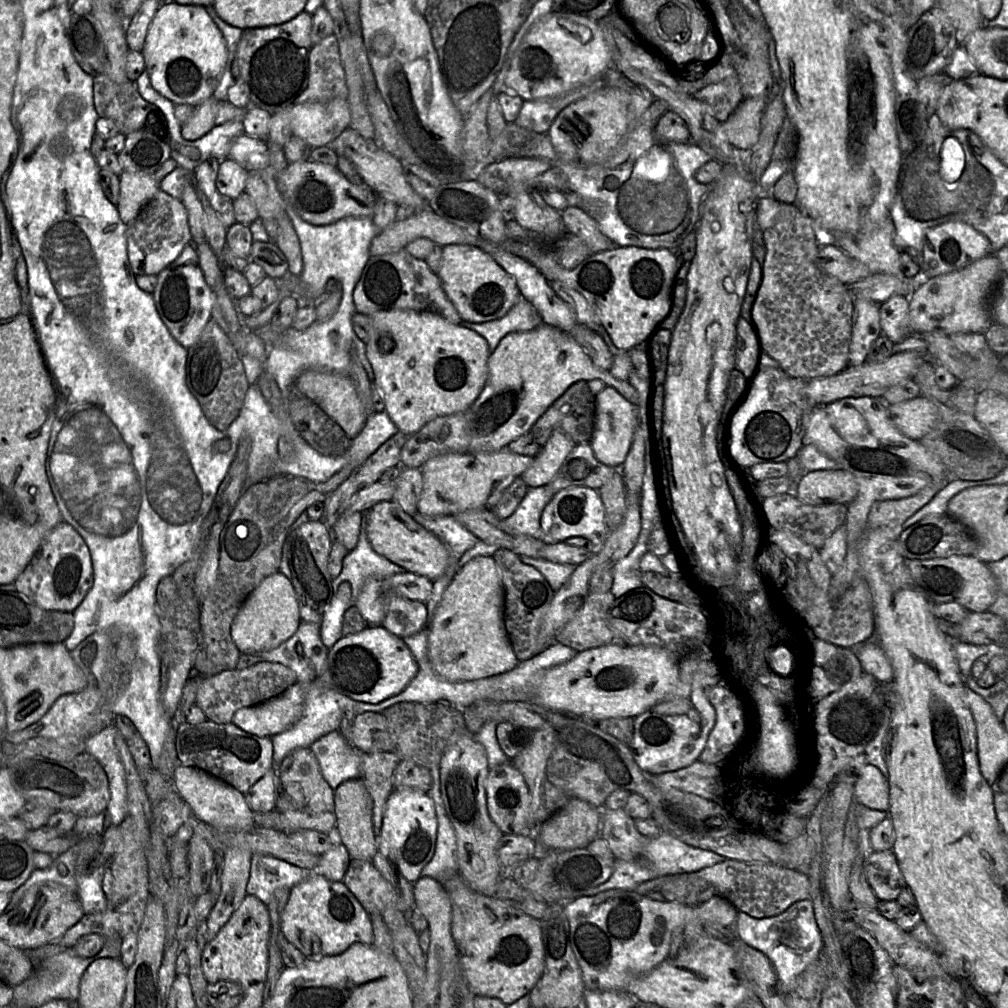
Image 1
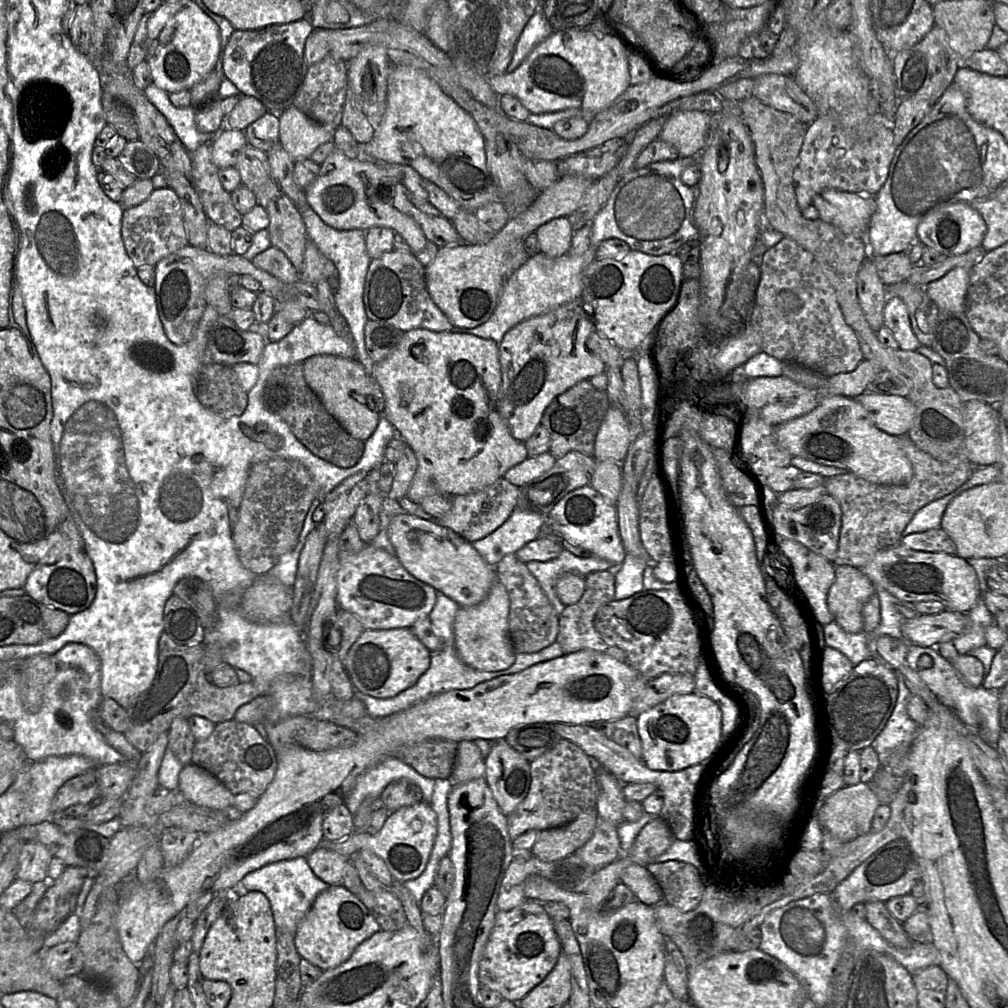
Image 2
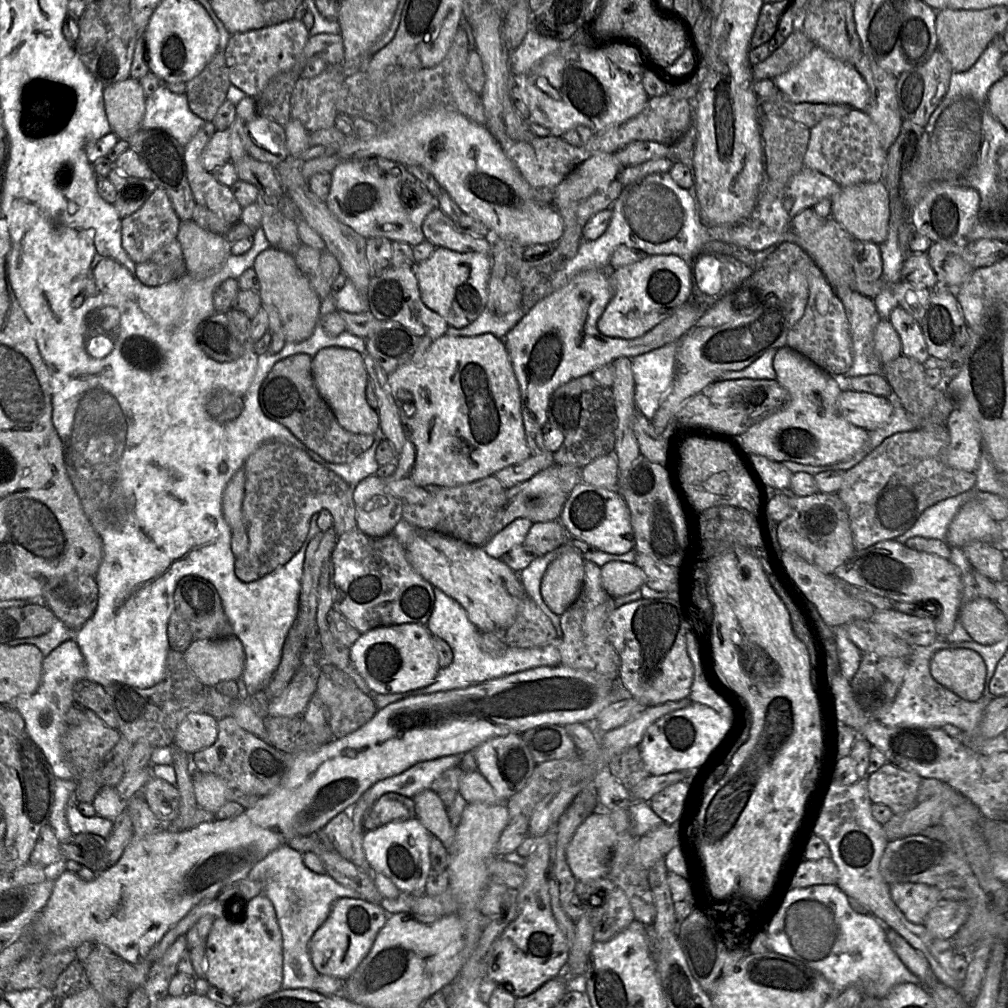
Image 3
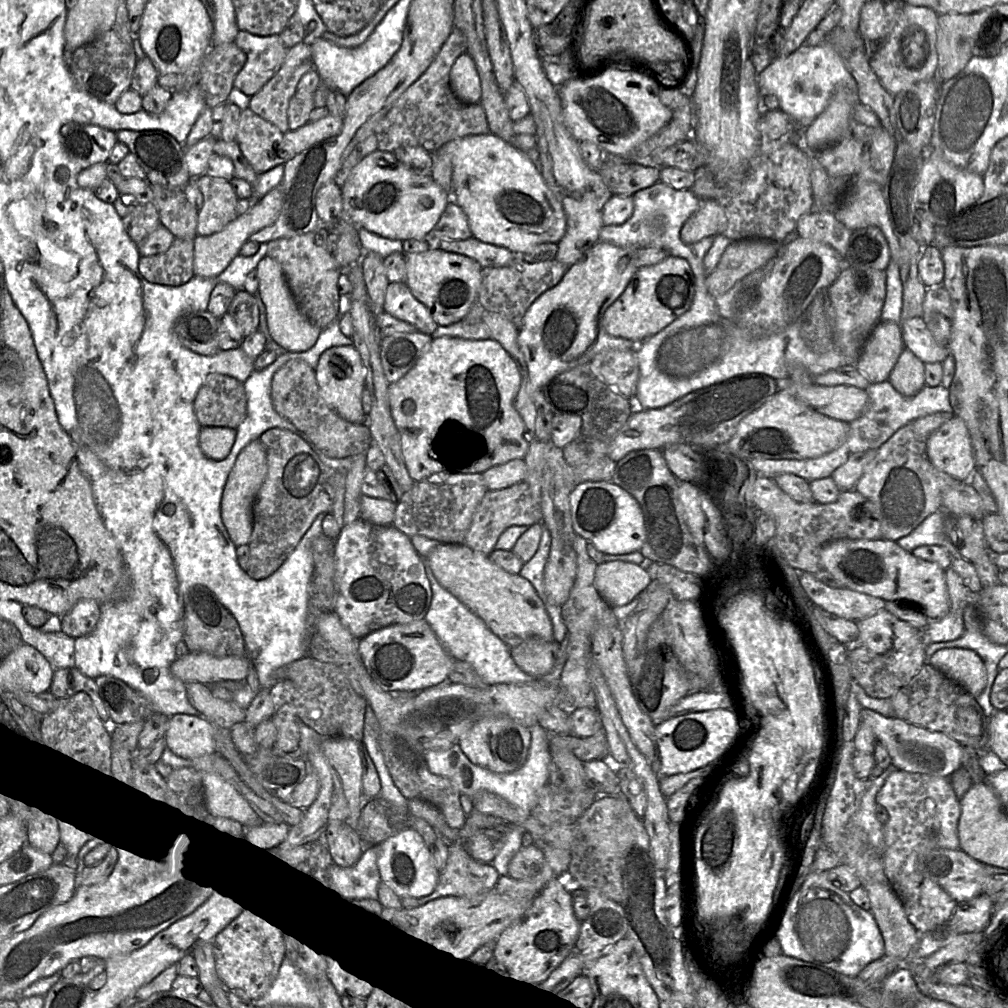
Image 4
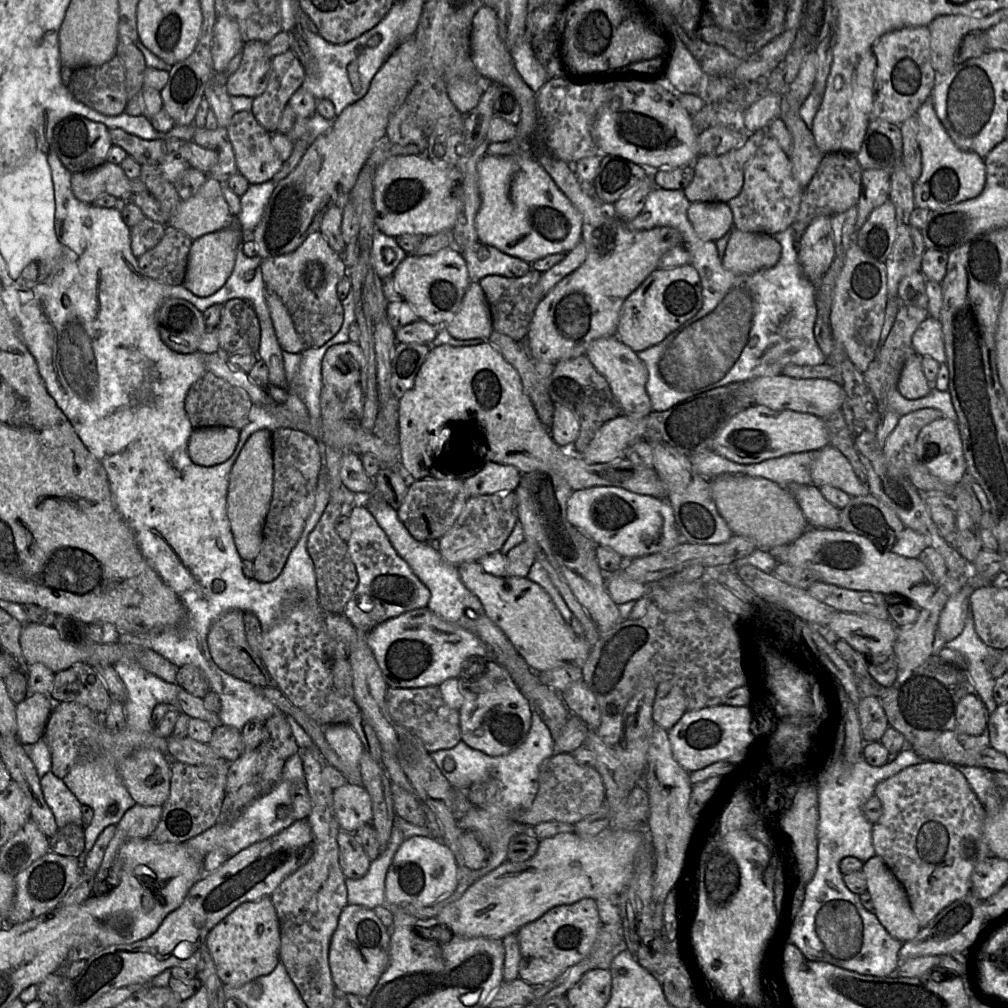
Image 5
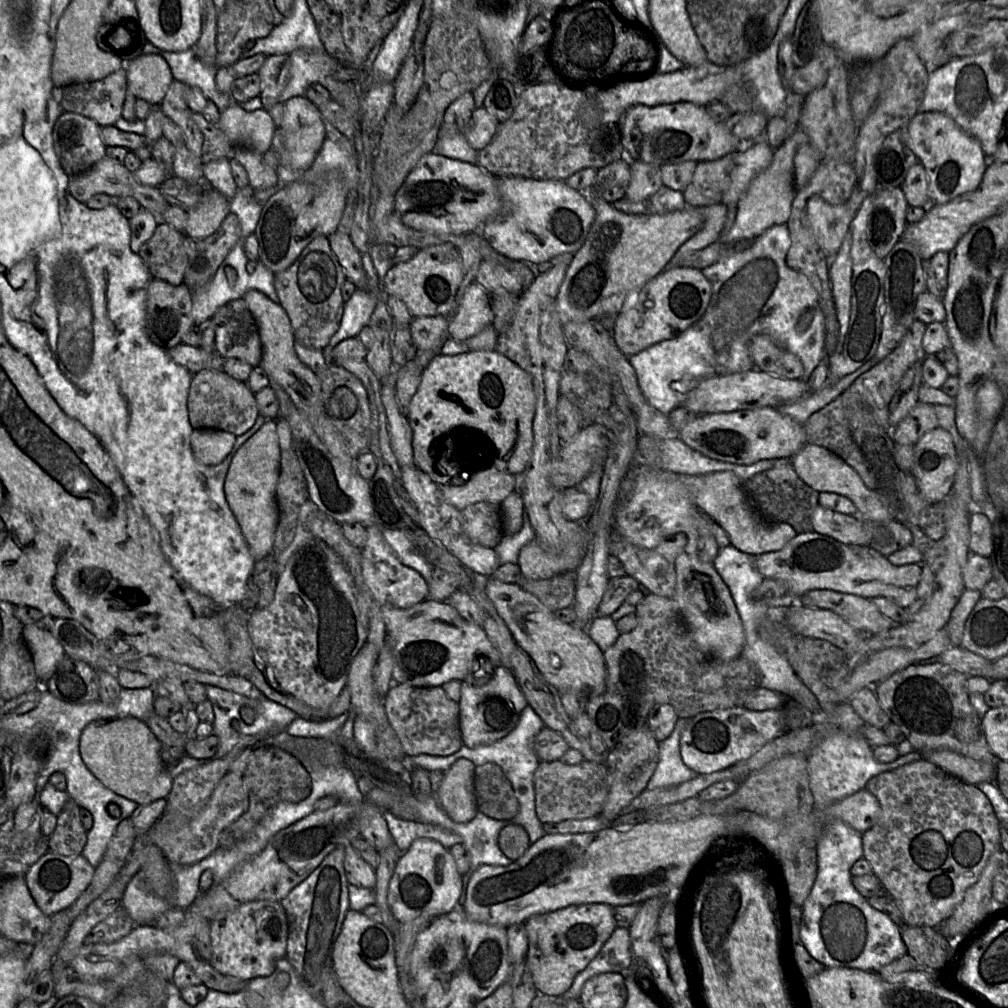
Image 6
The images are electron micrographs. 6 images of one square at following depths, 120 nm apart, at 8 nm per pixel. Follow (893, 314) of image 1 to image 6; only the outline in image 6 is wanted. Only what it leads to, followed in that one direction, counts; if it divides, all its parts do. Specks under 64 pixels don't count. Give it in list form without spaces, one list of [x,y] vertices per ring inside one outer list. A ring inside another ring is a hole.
[[[932,322],[927,325],[922,338],[922,347],[926,356],[937,358],[949,375],[958,375],[957,357],[944,323]]]

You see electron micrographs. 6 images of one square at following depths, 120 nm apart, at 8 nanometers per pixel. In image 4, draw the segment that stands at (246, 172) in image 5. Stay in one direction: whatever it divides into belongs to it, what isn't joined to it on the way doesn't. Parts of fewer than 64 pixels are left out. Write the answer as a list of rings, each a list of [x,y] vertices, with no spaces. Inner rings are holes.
[[[249,108],[241,111],[235,142],[258,175],[278,165],[284,165],[291,159],[291,154],[285,149],[284,133],[272,123],[255,114]]]

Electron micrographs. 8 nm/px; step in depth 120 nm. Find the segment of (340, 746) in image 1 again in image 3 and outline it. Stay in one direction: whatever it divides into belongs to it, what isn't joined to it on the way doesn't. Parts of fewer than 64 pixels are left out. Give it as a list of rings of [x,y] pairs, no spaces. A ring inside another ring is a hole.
[[[453,754],[450,756],[443,756],[433,760],[426,760],[417,762],[411,767],[405,769],[404,771],[386,777],[377,781],[370,788],[368,788],[362,795],[369,804],[369,811],[374,804],[374,802],[383,794],[386,793],[398,793],[410,798],[413,798],[419,792],[430,789],[432,783],[447,769],[455,766],[459,766],[461,763],[462,755]]]

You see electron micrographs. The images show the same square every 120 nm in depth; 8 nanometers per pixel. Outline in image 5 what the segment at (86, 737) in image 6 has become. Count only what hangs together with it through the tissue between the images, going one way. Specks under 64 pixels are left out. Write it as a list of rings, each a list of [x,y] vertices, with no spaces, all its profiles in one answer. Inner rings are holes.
[[[152,748],[134,751],[118,765],[125,787],[136,804],[163,806],[170,794],[171,763]]]

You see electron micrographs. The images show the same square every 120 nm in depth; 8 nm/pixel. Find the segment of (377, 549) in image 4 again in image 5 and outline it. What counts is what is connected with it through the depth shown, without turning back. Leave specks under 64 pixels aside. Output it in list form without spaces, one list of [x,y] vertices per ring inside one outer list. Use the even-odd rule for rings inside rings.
[[[364,506],[353,507],[348,515],[351,536],[347,541],[356,567],[358,584],[343,611],[344,617],[360,632],[369,633],[378,624],[405,612],[428,607],[430,591],[399,556],[384,530]]]

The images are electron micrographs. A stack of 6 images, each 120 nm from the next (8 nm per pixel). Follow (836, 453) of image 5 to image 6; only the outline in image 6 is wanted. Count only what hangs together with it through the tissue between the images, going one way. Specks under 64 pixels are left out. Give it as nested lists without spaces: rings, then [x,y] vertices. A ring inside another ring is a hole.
[[[806,444],[792,457],[791,463],[797,475],[817,492],[832,492],[849,498],[861,519],[888,521],[894,518],[884,499],[876,491],[868,489],[858,473],[830,450]]]

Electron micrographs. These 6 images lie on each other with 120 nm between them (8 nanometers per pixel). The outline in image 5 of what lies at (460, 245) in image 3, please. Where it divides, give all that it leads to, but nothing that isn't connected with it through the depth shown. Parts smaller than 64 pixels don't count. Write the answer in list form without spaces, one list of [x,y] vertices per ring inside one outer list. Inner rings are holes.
[[[480,240],[460,252],[466,260],[471,282],[478,282],[488,275],[518,278],[532,269],[530,263],[510,256]]]

